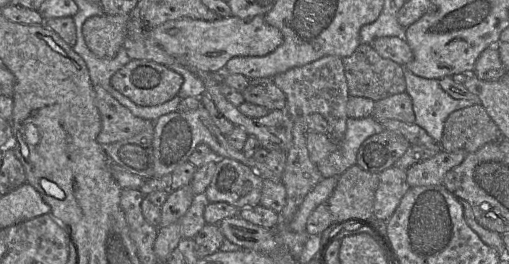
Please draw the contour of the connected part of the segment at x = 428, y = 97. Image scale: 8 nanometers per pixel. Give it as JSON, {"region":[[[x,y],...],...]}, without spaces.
{"region":[[[405,69],[406,93],[411,97],[415,124],[440,143],[444,123],[454,111],[472,106],[469,100],[455,99],[439,85],[439,80],[423,78]]]}

